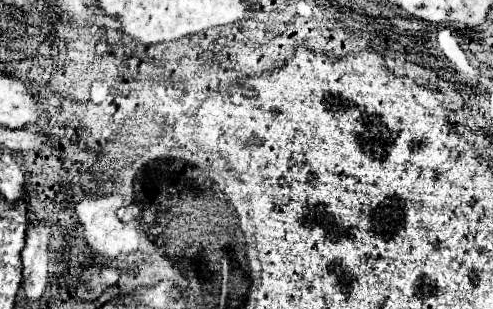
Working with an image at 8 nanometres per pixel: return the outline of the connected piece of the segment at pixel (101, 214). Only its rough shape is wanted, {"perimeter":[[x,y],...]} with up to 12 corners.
{"perimeter":[[121,193],[83,197],[75,211],[91,251],[117,257],[139,247],[123,223]]}

